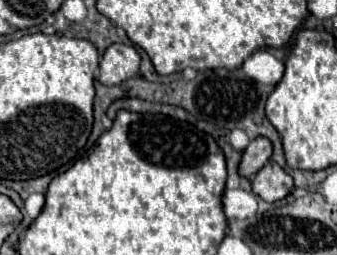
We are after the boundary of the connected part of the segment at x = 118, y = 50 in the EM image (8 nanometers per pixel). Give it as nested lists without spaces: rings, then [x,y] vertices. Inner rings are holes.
[[[115,43],[107,47],[101,65],[99,65],[99,81],[103,85],[121,85],[131,75],[139,71],[141,55],[131,45]]]

